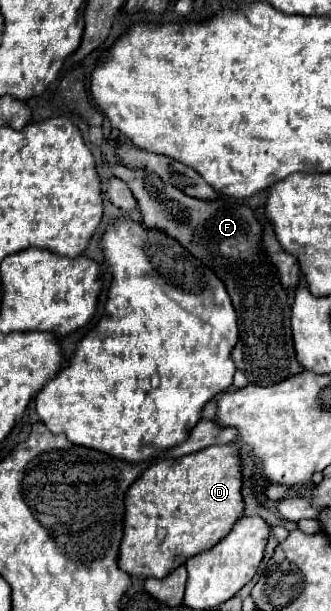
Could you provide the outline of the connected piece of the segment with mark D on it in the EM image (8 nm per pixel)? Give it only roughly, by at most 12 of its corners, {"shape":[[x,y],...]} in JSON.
{"shape":[[234,443],[152,463],[118,567],[166,577],[242,515]]}

